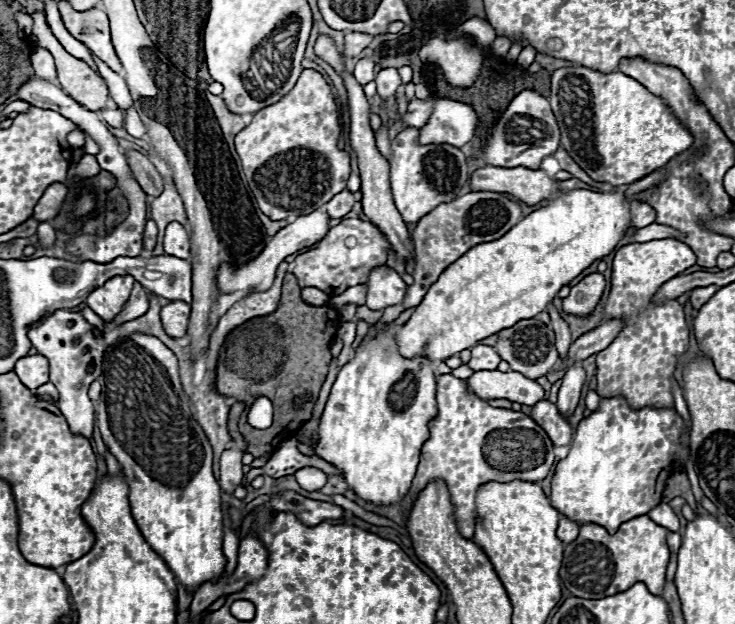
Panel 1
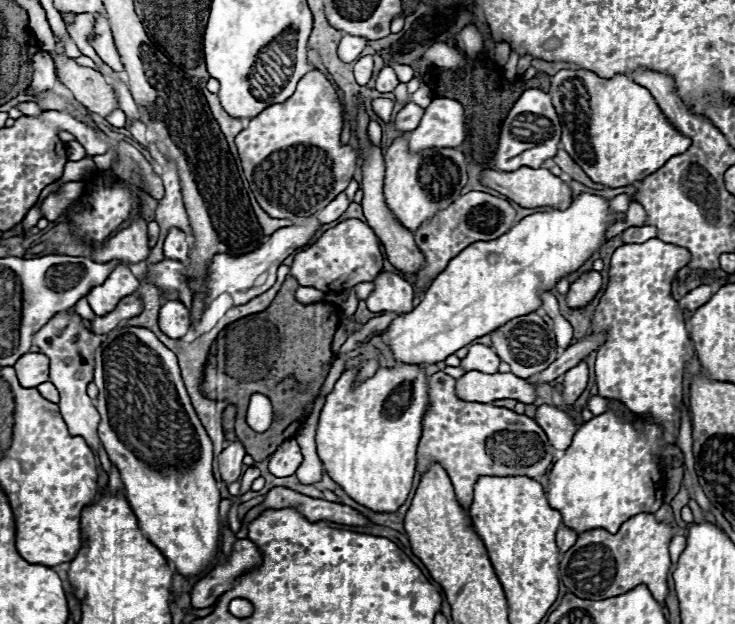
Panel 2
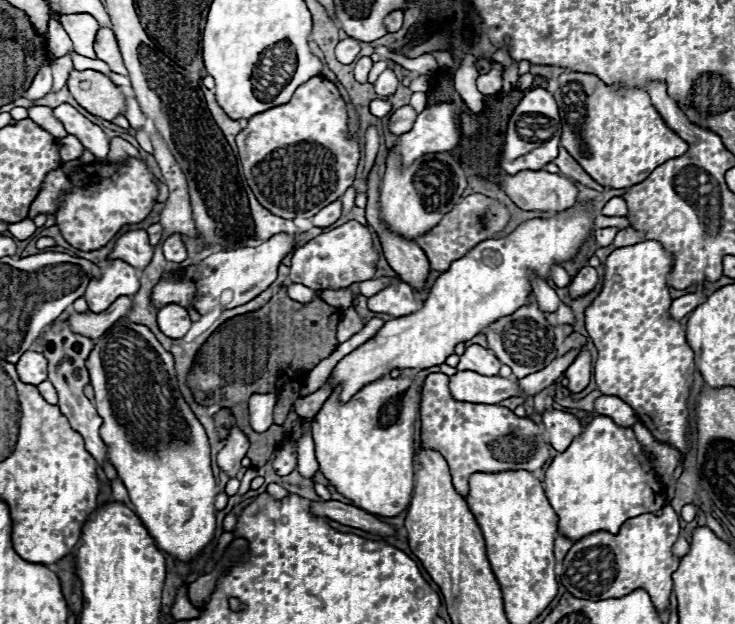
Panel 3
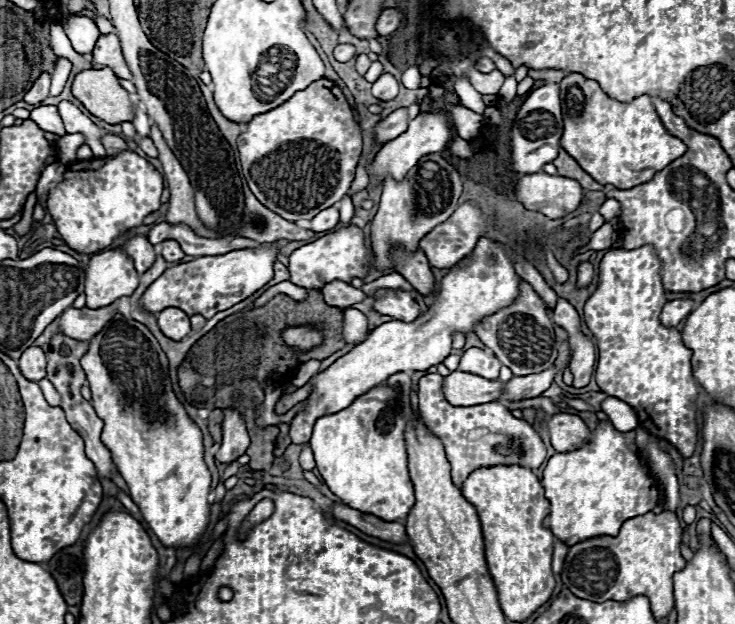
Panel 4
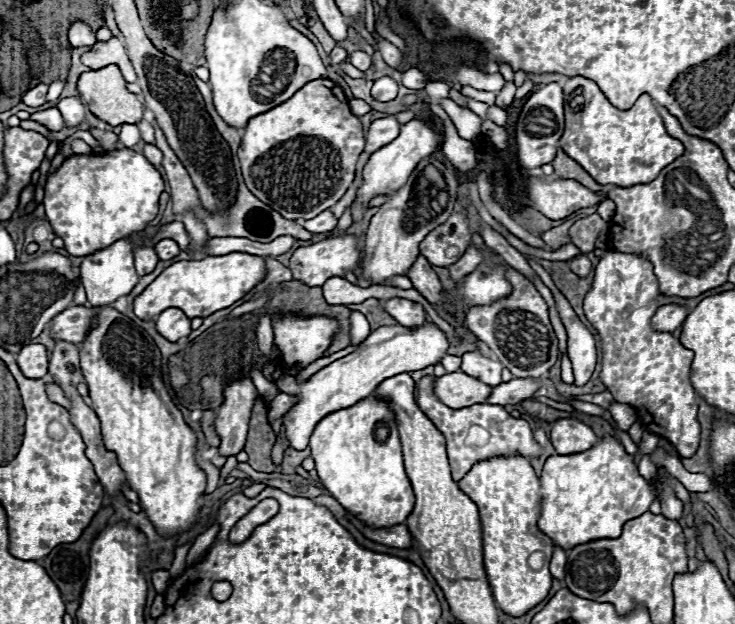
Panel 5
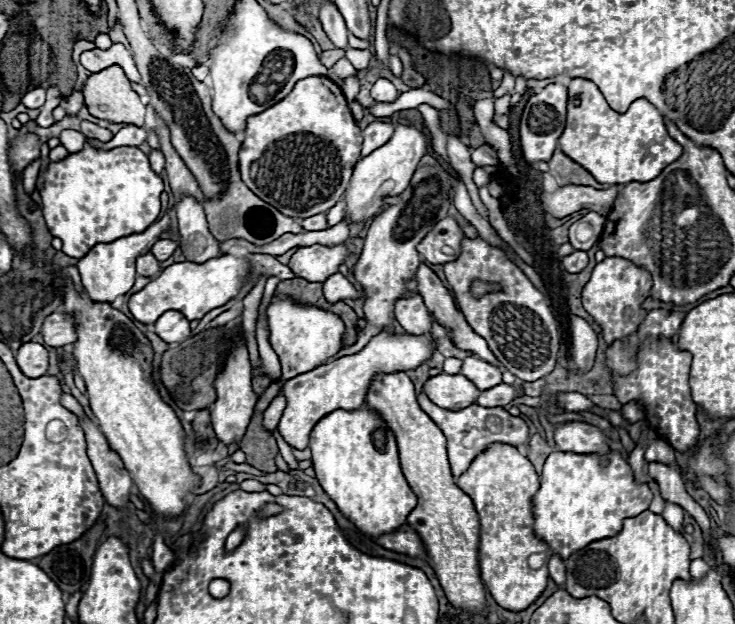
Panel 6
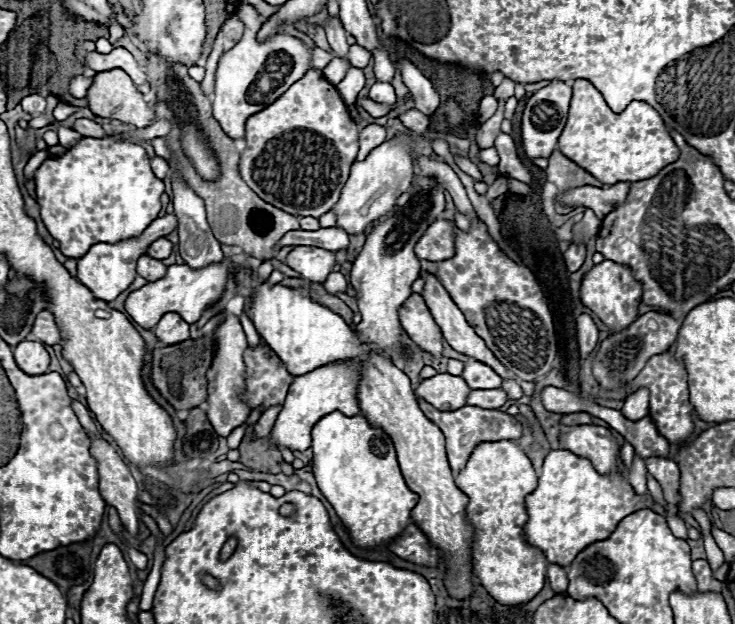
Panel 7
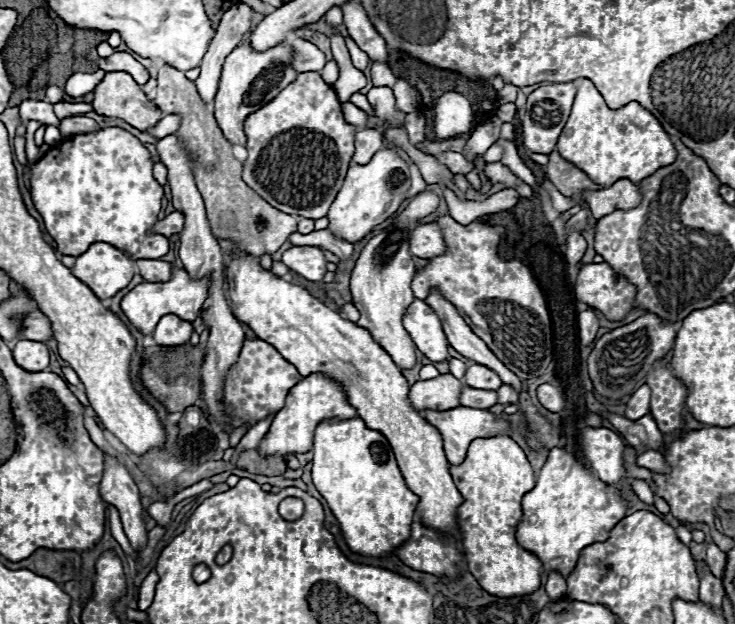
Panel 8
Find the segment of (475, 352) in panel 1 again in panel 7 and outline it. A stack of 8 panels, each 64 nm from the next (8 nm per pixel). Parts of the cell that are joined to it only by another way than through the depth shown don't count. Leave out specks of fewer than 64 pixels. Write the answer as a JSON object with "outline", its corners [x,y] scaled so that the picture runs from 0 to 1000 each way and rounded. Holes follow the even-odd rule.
{"outline":[[[642,574],[634,580],[629,606],[637,612],[639,622],[678,622],[683,615],[683,606],[669,590]]]}

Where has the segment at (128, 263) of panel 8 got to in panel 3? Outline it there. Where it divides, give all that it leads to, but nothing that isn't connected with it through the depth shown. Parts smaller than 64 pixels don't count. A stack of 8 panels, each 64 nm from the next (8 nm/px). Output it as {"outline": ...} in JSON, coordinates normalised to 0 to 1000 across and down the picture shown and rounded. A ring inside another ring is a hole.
{"outline":[[[141,417],[147,423],[139,426],[139,446],[122,449],[120,465],[114,471],[120,494],[125,500],[141,500],[161,474],[177,474],[185,471],[190,462],[190,452],[177,429],[177,423],[166,417]]]}

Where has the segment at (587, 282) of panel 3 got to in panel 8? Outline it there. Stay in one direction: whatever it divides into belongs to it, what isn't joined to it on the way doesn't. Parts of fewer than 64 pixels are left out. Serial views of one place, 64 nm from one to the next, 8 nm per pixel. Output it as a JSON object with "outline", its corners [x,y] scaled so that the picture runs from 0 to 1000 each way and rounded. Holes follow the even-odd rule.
{"outline":[[[778,372],[770,381],[769,413],[773,423],[786,423],[797,404],[797,385],[792,381],[789,372]]]}

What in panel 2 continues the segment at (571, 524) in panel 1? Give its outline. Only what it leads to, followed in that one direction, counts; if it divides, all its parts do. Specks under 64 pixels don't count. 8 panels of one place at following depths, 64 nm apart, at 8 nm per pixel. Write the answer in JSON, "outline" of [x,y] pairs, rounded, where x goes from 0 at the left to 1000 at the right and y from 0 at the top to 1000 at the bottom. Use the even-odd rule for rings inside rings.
{"outline":[[[765,840],[765,843],[759,846],[759,853],[756,853],[756,869],[759,869],[762,888],[767,888],[767,885],[770,885],[781,869],[784,869],[784,862],[786,862],[786,853]]]}

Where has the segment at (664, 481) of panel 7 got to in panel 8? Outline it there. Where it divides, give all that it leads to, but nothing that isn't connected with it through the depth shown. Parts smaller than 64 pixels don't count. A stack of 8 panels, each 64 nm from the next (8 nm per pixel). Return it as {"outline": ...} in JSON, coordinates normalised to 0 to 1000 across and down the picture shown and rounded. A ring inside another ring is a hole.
{"outline":[[[879,721],[876,728],[868,728],[868,747],[876,747],[893,760],[909,760],[912,750],[903,737],[903,728],[901,724],[890,724],[890,721]]]}

